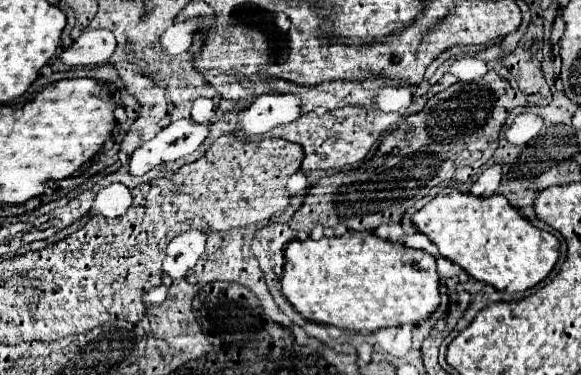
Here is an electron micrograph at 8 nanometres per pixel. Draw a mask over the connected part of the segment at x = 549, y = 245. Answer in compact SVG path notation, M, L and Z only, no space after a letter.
M448 187L414 215L414 225L438 247L442 257L460 265L476 281L506 293L526 291L538 285L560 257L560 241L532 227L504 195L482 199Z

